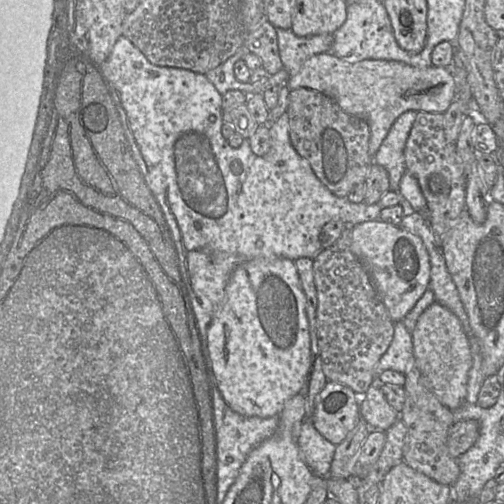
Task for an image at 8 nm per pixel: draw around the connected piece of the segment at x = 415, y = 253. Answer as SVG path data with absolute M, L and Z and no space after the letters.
M381 220L362 222L352 229L351 251L365 265L373 286L393 322L400 322L429 288L430 259L422 240Z

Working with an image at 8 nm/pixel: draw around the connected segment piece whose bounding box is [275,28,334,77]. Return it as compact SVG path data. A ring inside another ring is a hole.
M275 29L279 56L290 77L296 75L310 57L330 52L334 42L333 34L299 37L291 29Z

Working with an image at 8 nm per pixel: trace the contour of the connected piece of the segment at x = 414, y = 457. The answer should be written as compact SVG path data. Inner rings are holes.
M414 366L405 375L403 385L405 402L399 412L399 419L405 424L407 434L403 446L403 462L436 482L452 486L457 481L460 468L447 446L448 430L454 423L452 411L422 383L419 369Z

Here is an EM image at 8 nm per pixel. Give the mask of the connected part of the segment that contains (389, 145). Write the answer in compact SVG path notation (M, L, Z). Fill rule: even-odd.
M406 111L401 114L390 128L373 163L384 167L389 175L389 188L399 193L400 181L406 172L404 149L413 126L417 111Z

